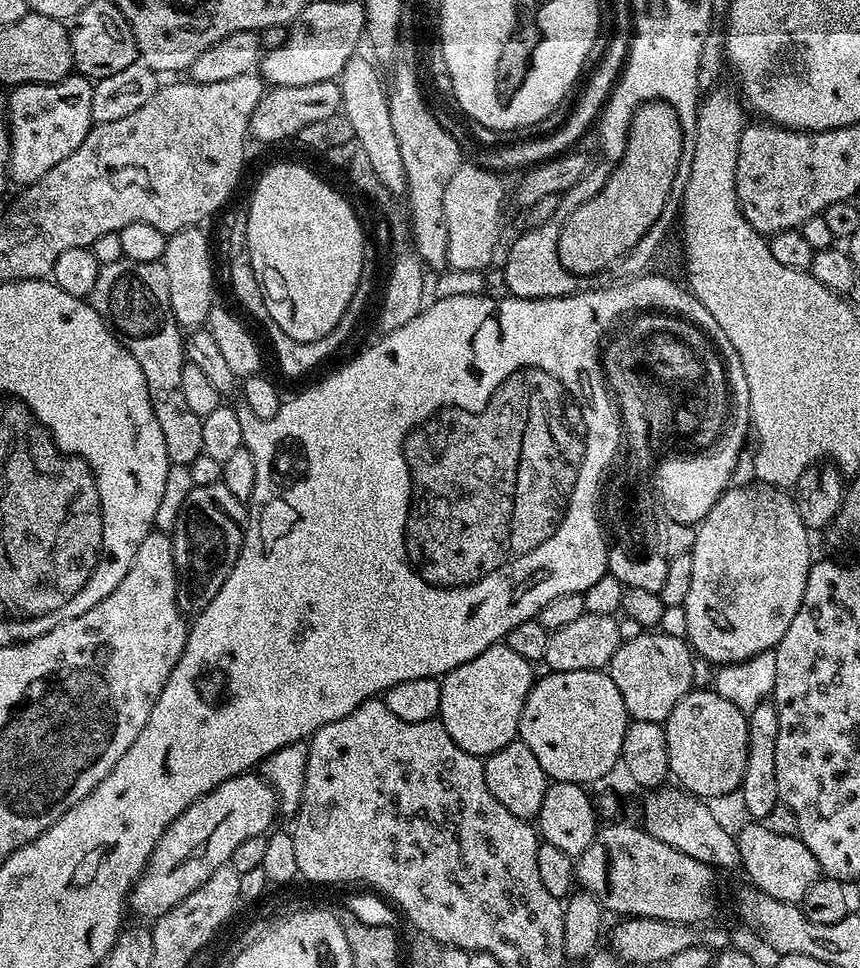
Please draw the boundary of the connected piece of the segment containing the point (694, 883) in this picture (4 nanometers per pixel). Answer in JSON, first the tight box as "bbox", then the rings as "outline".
{"bbox":[575,822,716,926],"outline":[[[616,822],[597,831],[596,841],[576,860],[575,883],[595,896],[601,908],[617,912],[620,918],[645,916],[693,926],[708,922],[703,920],[716,912],[714,869],[674,850],[674,846],[666,846],[666,842],[658,842],[643,827],[612,823]]]}

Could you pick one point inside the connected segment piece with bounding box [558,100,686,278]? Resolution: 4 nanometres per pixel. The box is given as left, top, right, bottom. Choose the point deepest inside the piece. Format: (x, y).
(599, 232)

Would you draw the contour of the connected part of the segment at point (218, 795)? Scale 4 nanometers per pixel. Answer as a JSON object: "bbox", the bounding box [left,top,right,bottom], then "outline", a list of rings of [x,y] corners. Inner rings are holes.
{"bbox":[131,772,277,918],"outline":[[[243,772],[200,796],[185,812],[178,814],[174,822],[170,822],[156,843],[152,857],[132,888],[131,911],[151,918],[165,916],[182,902],[182,898],[194,894],[194,890],[198,890],[214,870],[229,863],[234,849],[246,842],[246,838],[265,835],[273,827],[272,819],[277,819],[277,816],[276,792],[260,774]]]}

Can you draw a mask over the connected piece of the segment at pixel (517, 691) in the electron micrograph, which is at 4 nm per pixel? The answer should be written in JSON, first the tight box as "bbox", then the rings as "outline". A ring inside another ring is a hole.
{"bbox":[438,642,534,758],"outline":[[[503,642],[492,644],[486,650],[482,650],[478,658],[470,658],[470,662],[462,662],[462,666],[447,672],[440,680],[442,706],[438,717],[440,723],[444,725],[446,734],[450,734],[450,738],[454,738],[454,742],[458,742],[462,750],[481,758],[487,758],[502,750],[502,746],[517,739],[522,706],[526,706],[526,698],[534,683],[532,672],[533,665],[528,664],[526,658],[514,654],[514,650],[510,650]]]}

